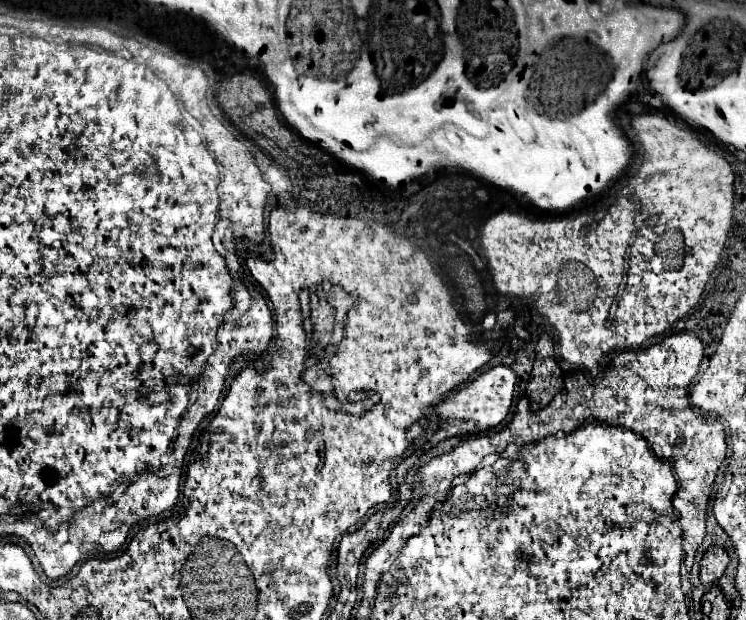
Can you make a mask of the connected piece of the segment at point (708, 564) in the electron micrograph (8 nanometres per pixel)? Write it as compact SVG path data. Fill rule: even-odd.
M709 547L701 559L701 573L699 573L699 579L703 585L713 585L725 571L729 563L729 555L723 547Z

